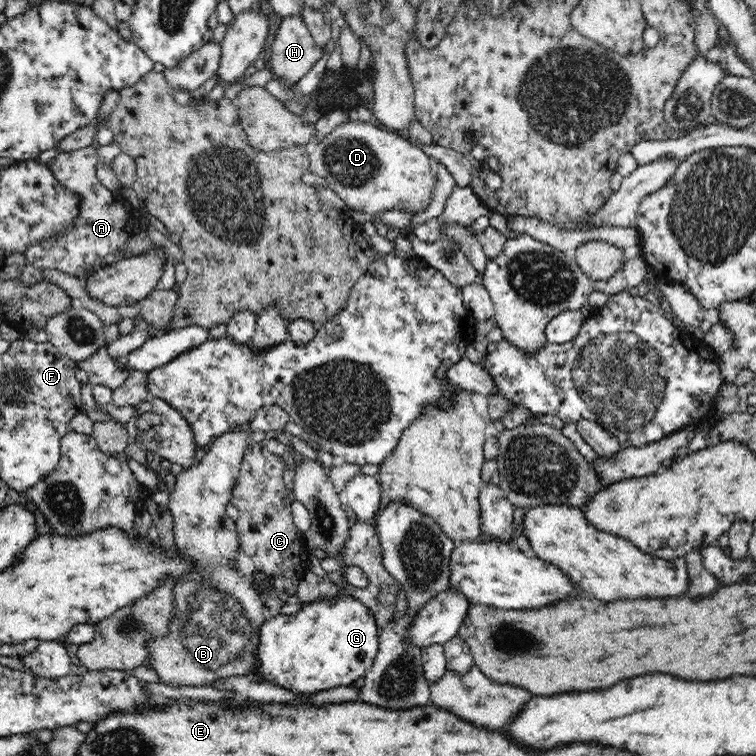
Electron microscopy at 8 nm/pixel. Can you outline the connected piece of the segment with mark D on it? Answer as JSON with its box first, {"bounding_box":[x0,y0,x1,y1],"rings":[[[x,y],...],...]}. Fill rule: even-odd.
{"bounding_box":[309,121,438,215],"rings":[[[348,121],[330,133],[318,145],[309,149],[311,159],[310,173],[324,178],[330,188],[346,203],[346,208],[378,215],[385,211],[404,211],[419,213],[431,206],[438,182],[438,161],[422,151],[419,146],[410,143],[402,133],[387,132],[374,121],[358,123]]]}

